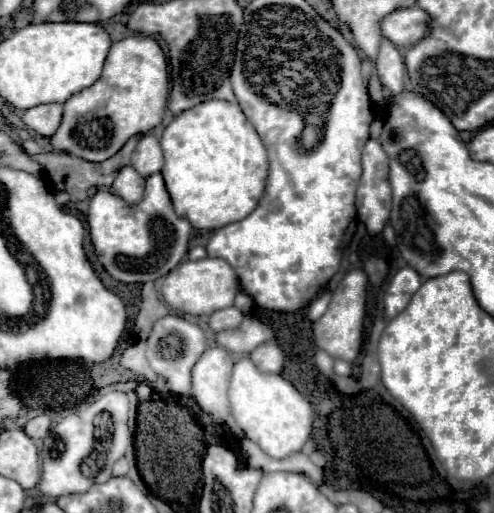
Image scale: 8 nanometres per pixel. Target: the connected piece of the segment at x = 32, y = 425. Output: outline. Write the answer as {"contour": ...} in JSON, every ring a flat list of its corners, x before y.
{"contour":[[38,414,38,416,30,418,24,426,24,432,34,440,44,438,48,434,48,430,50,430,50,418,46,414]]}

